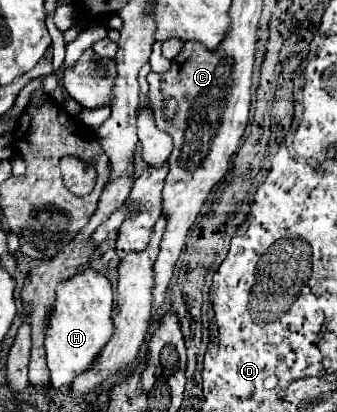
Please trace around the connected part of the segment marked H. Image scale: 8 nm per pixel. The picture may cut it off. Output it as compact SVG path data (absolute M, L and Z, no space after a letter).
M84 270L56 288L56 308L50 314L46 330L46 360L50 368L52 386L58 390L70 388L76 376L86 372L100 356L114 334L112 322L112 286L110 280L94 270Z

